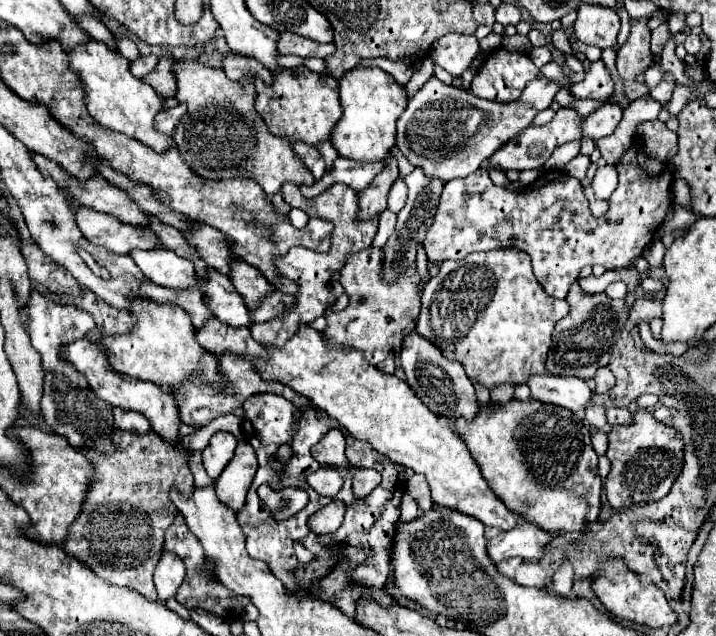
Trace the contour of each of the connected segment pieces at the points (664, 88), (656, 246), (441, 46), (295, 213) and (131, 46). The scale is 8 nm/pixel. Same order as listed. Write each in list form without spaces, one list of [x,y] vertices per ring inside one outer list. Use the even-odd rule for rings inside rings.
[[[665,73],[663,79],[661,79],[661,83],[655,89],[651,89],[651,97],[655,101],[659,101],[661,105],[665,105],[671,99],[673,89],[675,89],[675,77],[671,73]]]
[[[657,240],[653,242],[649,249],[643,253],[643,255],[645,255],[645,259],[647,259],[651,267],[659,267],[663,261],[665,251],[666,249],[663,243]]]
[[[453,33],[437,39],[431,47],[429,57],[433,59],[433,63],[451,73],[453,79],[459,79],[477,53],[479,53],[479,41],[473,35]]]
[[[293,208],[289,213],[288,217],[290,222],[298,229],[301,229],[307,225],[309,216],[298,208]]]
[[[113,31],[113,39],[115,39],[115,45],[117,45],[119,55],[123,55],[129,61],[133,61],[133,59],[139,57],[139,51],[137,51],[137,45],[133,43],[133,39],[129,39],[121,31]]]

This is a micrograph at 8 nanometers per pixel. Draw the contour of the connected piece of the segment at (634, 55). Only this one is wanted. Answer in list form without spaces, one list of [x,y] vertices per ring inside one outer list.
[[[647,17],[645,19],[633,19],[633,29],[629,35],[629,41],[619,47],[617,51],[617,71],[623,81],[623,95],[627,101],[635,101],[641,95],[645,95],[647,87],[643,87],[637,77],[639,73],[647,71],[653,63],[651,51],[649,51],[649,35],[651,31],[647,29]]]

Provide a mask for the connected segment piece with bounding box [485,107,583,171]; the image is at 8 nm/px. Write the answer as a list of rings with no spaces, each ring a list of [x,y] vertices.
[[[559,109],[555,113],[555,117],[541,127],[527,127],[527,131],[521,131],[515,139],[511,139],[511,143],[505,143],[499,151],[495,151],[495,155],[489,157],[489,165],[485,169],[517,169],[517,171],[525,171],[525,169],[541,169],[545,165],[545,161],[551,157],[551,151],[567,141],[579,139],[581,135],[581,115],[577,111],[571,109]]]

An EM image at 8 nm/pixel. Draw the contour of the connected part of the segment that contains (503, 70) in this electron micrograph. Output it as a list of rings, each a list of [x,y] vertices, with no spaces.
[[[499,47],[489,53],[471,81],[471,93],[499,103],[513,103],[523,87],[537,77],[537,67],[529,55]]]

